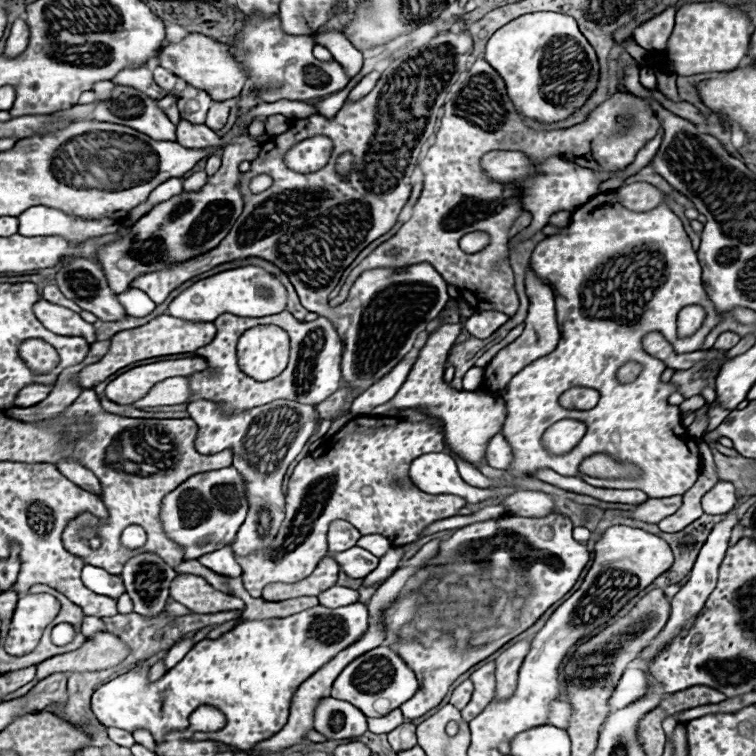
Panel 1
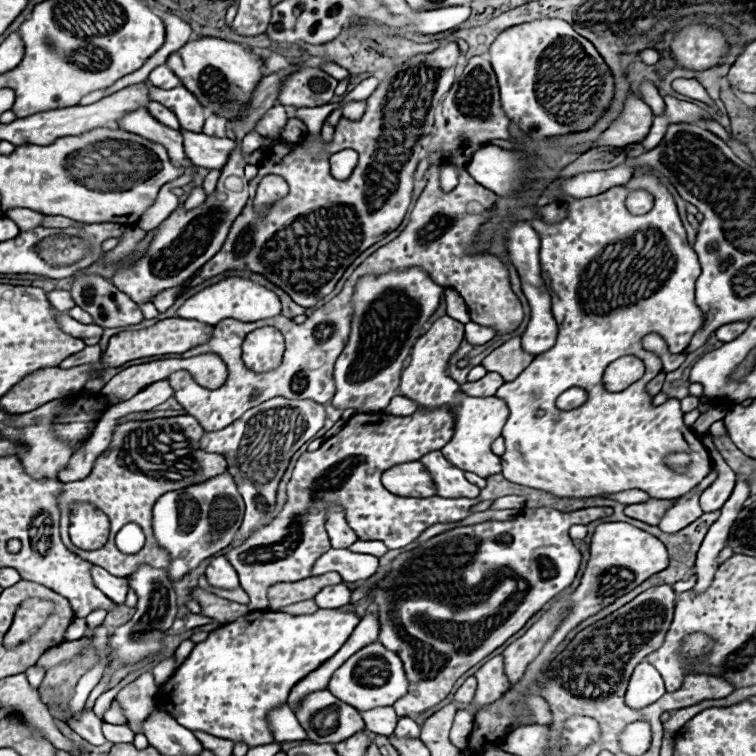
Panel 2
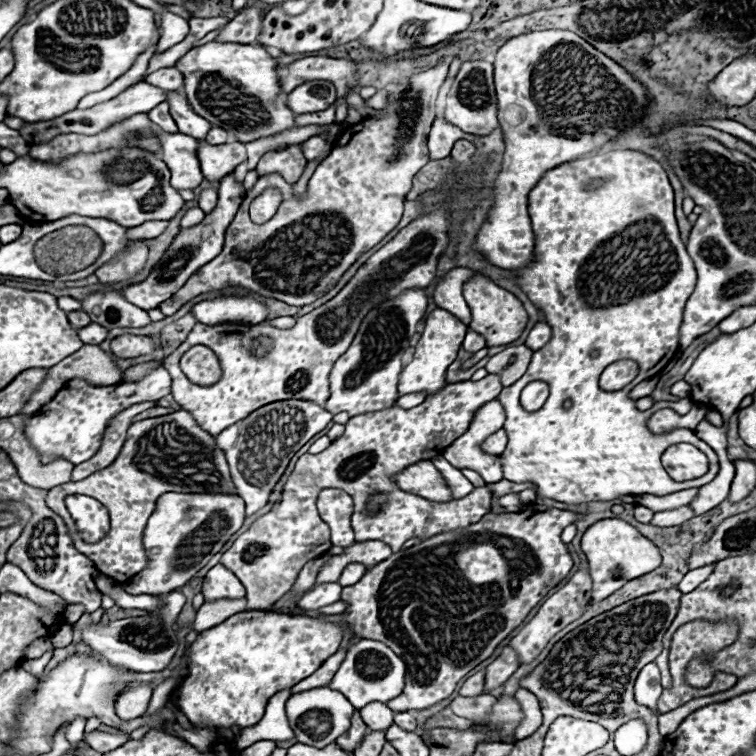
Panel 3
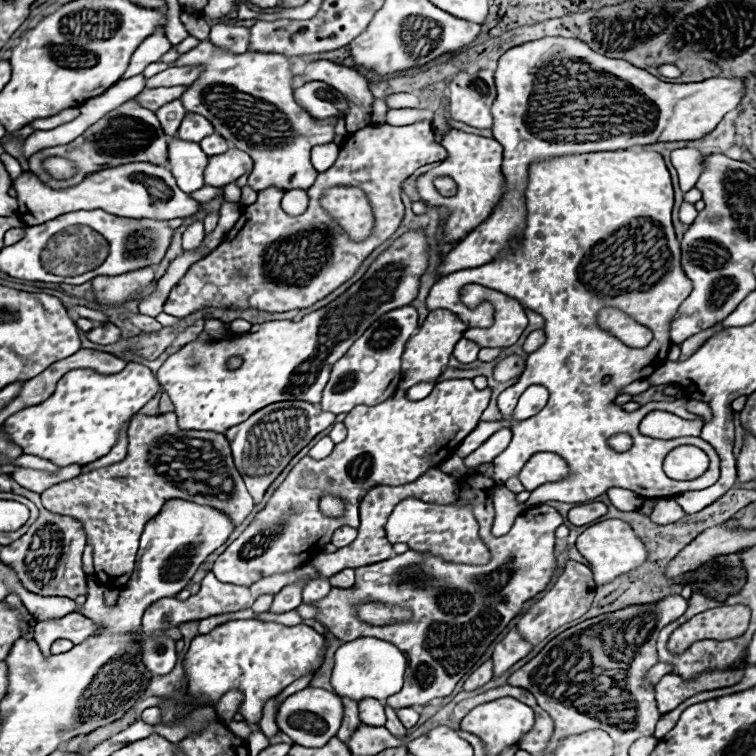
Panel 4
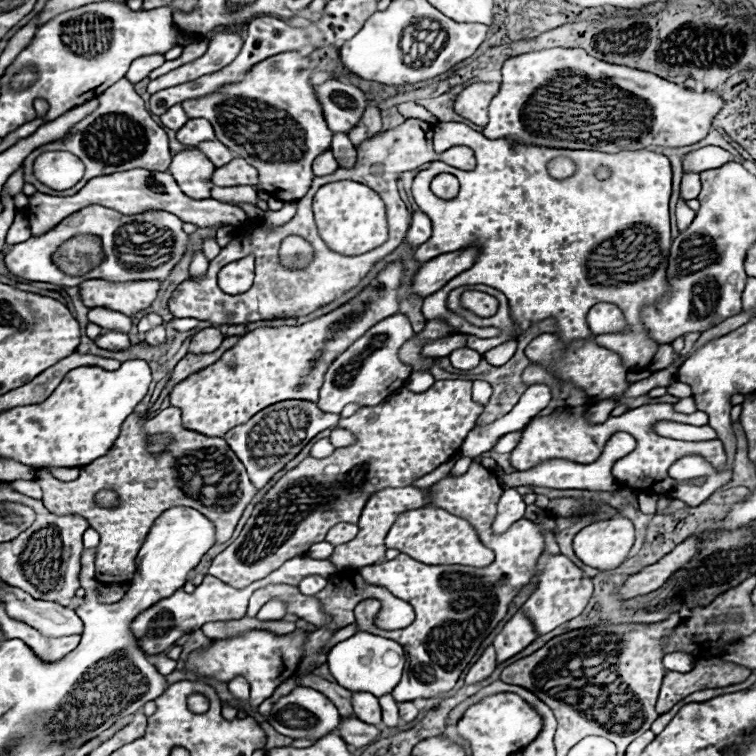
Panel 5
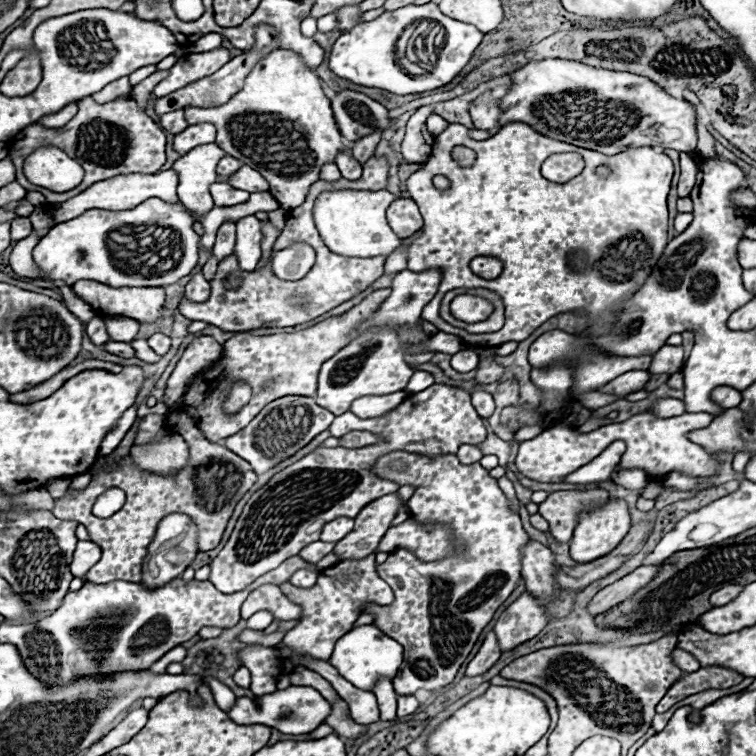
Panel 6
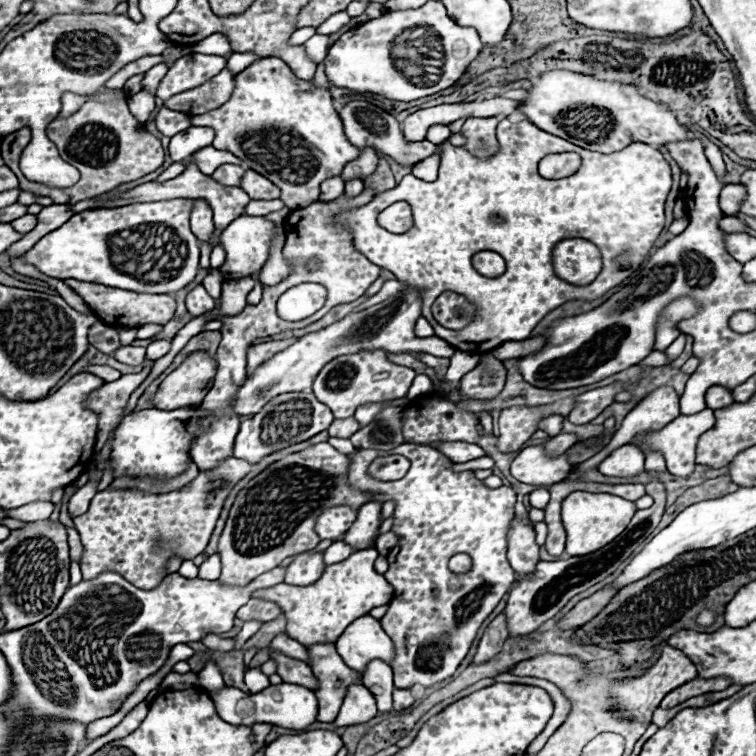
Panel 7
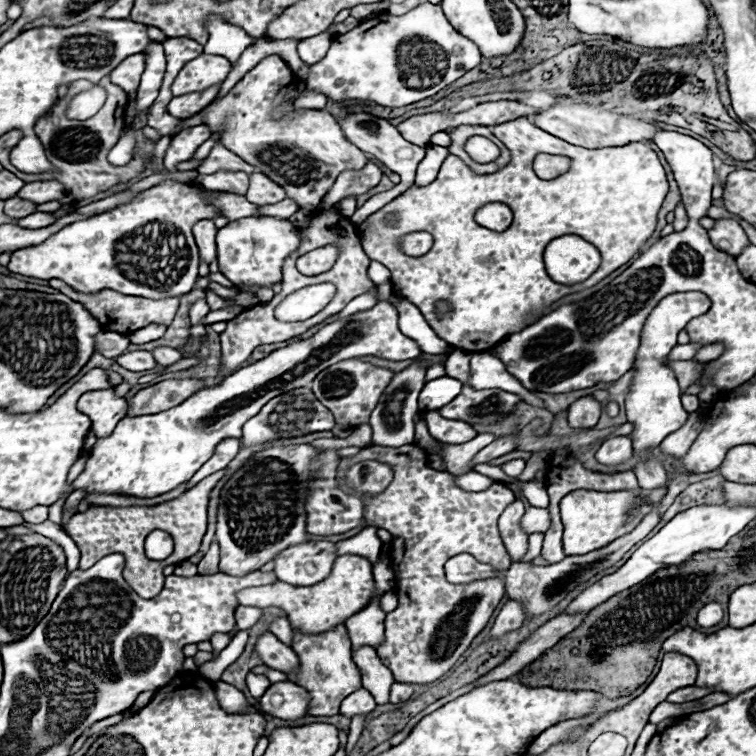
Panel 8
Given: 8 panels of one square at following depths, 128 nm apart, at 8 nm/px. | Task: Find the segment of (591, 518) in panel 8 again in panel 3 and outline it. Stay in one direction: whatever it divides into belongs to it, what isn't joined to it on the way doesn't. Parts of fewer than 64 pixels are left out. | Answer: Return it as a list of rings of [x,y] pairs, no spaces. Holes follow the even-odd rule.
[[[606,518],[606,520],[592,524],[584,532],[580,548],[586,554],[590,576],[592,576],[592,600],[590,602],[604,600],[606,596],[610,596],[610,592],[616,592],[618,588],[622,588],[622,584],[658,568],[662,560],[658,548],[650,540],[646,540],[634,526],[630,526],[628,522],[620,518]]]

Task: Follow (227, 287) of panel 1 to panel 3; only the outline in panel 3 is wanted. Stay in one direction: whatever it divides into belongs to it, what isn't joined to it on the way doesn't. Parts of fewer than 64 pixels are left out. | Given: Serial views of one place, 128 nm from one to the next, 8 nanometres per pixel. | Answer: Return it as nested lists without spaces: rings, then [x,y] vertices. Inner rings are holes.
[[[220,296],[216,300],[204,300],[192,308],[198,322],[214,326],[222,322],[262,322],[268,308],[254,296]]]

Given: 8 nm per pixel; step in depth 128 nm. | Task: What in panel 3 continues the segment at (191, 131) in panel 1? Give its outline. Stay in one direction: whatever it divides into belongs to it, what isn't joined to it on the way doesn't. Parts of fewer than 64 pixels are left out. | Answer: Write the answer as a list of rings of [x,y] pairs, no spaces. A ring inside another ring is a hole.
[[[200,142],[198,144],[198,158],[200,158],[202,174],[208,182],[220,182],[224,176],[232,174],[238,164],[248,160],[246,146],[238,144],[238,142],[222,144],[218,148]]]

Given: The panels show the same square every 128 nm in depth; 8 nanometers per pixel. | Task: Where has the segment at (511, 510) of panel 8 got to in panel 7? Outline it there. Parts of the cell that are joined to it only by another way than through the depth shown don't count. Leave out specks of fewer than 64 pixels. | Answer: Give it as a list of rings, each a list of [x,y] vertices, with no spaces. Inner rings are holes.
[[[514,516],[514,520],[510,522],[510,528],[508,528],[510,566],[516,572],[532,572],[534,564],[540,562],[538,550],[540,550],[540,546],[534,542],[532,526],[526,520]]]

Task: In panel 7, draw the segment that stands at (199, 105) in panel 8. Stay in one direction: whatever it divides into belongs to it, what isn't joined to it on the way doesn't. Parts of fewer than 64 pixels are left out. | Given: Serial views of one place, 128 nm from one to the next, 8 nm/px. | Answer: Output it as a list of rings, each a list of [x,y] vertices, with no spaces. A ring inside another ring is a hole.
[[[224,68],[210,84],[202,84],[202,88],[186,90],[178,96],[172,96],[170,100],[164,102],[166,108],[174,108],[176,112],[184,112],[188,116],[194,114],[206,114],[218,106],[222,106],[228,98],[230,92],[234,90],[234,74]]]

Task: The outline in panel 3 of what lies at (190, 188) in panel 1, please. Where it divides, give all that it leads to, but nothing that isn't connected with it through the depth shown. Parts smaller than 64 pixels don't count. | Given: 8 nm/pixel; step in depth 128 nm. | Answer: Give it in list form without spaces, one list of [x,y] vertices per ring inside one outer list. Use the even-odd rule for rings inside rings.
[[[190,208],[186,214],[184,214],[184,218],[182,218],[182,228],[192,228],[192,226],[196,226],[196,224],[200,224],[202,220],[204,220],[204,212],[200,210],[200,208]]]

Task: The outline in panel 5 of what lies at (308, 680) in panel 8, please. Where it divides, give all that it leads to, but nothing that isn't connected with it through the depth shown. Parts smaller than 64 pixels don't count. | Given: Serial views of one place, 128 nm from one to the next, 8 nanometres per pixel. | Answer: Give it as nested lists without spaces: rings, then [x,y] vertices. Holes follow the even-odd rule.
[[[356,716],[342,718],[338,724],[338,734],[344,738],[346,744],[352,744],[354,748],[362,748],[380,738],[380,730],[376,726],[364,724]]]

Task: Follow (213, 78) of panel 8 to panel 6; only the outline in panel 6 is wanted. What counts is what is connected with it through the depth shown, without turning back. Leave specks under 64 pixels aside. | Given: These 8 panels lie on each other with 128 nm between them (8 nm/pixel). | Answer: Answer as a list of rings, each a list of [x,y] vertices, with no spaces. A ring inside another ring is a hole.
[[[216,48],[214,52],[200,52],[200,54],[188,54],[180,56],[178,62],[172,66],[170,74],[156,86],[156,98],[168,96],[170,92],[176,92],[194,80],[206,78],[214,74],[218,68],[222,68],[230,60],[230,54],[226,48]]]

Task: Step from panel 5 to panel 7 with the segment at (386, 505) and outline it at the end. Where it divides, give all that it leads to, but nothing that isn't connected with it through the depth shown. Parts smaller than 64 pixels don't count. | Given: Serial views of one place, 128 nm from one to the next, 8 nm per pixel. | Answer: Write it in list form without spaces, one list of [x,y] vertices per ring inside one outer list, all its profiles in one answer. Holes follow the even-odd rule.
[[[368,502],[368,504],[360,506],[358,520],[346,532],[344,542],[350,544],[350,546],[356,546],[358,550],[368,548],[376,540],[376,536],[378,536],[380,510],[382,510],[382,504],[376,504],[376,502]]]

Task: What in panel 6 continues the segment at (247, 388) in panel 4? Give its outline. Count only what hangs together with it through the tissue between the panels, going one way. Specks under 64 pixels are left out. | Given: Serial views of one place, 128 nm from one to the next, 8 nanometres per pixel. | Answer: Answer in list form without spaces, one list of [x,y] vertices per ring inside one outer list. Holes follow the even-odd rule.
[[[382,288],[382,290],[376,290],[372,292],[370,296],[366,296],[358,306],[354,306],[352,310],[344,312],[342,316],[336,316],[336,318],[328,318],[312,328],[306,328],[306,330],[300,330],[300,332],[292,332],[292,334],[272,334],[272,336],[250,336],[248,332],[244,334],[236,334],[234,338],[230,338],[226,344],[224,344],[224,356],[222,360],[210,368],[208,372],[202,372],[188,388],[186,392],[186,398],[184,398],[184,410],[194,418],[196,426],[204,432],[204,436],[210,440],[210,442],[218,442],[222,438],[228,438],[232,436],[234,432],[242,430],[266,404],[270,404],[270,400],[276,400],[276,398],[282,398],[282,396],[288,396],[288,394],[294,394],[294,396],[314,396],[316,392],[316,386],[318,386],[318,372],[320,372],[320,366],[330,358],[334,356],[334,352],[342,350],[342,346],[348,344],[348,338],[350,338],[350,332],[354,332],[356,324],[366,320],[366,316],[370,316],[386,298],[390,296],[390,288]],[[234,380],[246,380],[250,386],[252,386],[252,400],[242,408],[242,412],[238,412],[236,416],[226,416],[222,412],[222,400],[226,398],[226,392],[230,388],[230,384]]]

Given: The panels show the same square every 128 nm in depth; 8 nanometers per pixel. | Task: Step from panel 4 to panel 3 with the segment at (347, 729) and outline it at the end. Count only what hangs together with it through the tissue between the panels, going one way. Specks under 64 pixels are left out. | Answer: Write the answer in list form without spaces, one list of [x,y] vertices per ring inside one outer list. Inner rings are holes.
[[[358,710],[352,714],[352,726],[348,728],[348,732],[344,732],[342,736],[338,736],[336,738],[336,744],[340,746],[340,748],[344,748],[346,752],[352,752],[358,744],[360,744],[360,740],[362,740],[362,736],[368,732],[368,726],[362,722],[362,718],[360,718],[360,714],[358,714]]]

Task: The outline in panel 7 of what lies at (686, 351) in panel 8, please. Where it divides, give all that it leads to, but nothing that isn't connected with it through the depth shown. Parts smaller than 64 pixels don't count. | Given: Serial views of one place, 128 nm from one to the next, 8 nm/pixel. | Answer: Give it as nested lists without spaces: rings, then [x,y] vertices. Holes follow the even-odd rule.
[[[650,352],[640,364],[648,364],[648,366],[664,366],[664,364],[670,364],[670,360],[668,360],[668,356],[664,354],[664,352]]]

